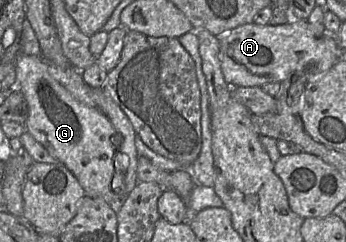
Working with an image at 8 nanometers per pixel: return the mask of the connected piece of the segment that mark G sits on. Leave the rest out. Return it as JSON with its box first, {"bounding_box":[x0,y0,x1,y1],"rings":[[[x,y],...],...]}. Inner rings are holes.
{"bounding_box":[16,54,123,207],"rings":[[[20,54],[16,59],[16,88],[24,94],[29,108],[27,131],[77,178],[85,196],[103,199],[117,207],[123,199],[111,187],[115,173],[115,130],[98,108],[87,106],[73,97],[49,72],[42,56]]]}

